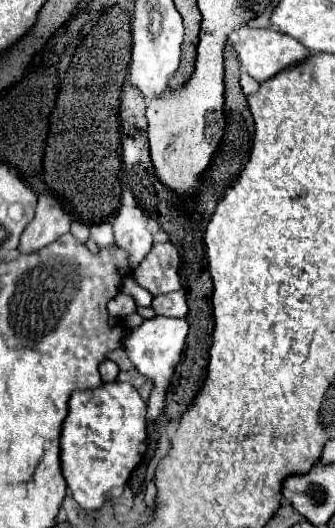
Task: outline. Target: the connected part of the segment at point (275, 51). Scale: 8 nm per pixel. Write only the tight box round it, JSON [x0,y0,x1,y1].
[233,26,309,82]

